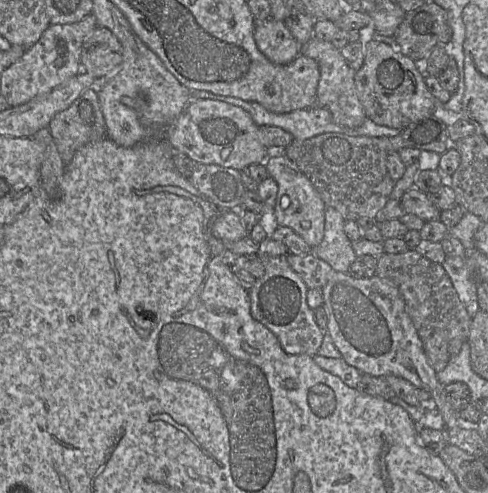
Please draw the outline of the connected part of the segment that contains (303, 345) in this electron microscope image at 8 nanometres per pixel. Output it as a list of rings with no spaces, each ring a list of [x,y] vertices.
[[[267,237],[259,243],[257,254],[264,261],[265,273],[249,290],[252,317],[274,333],[286,353],[315,356],[324,335],[315,321],[314,311],[307,304],[309,288],[287,261],[287,247]]]

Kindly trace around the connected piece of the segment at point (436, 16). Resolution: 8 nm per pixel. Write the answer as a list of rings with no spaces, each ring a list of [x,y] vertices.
[[[434,1],[409,11],[394,34],[396,48],[412,60],[426,58],[437,45],[448,45],[452,28],[447,11]]]

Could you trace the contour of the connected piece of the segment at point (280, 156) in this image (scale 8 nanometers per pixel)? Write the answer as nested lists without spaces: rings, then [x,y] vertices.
[[[283,151],[270,157],[265,167],[269,175],[277,182],[278,193],[274,214],[280,226],[292,228],[313,249],[321,243],[325,229],[326,204],[310,180],[300,171]]]

